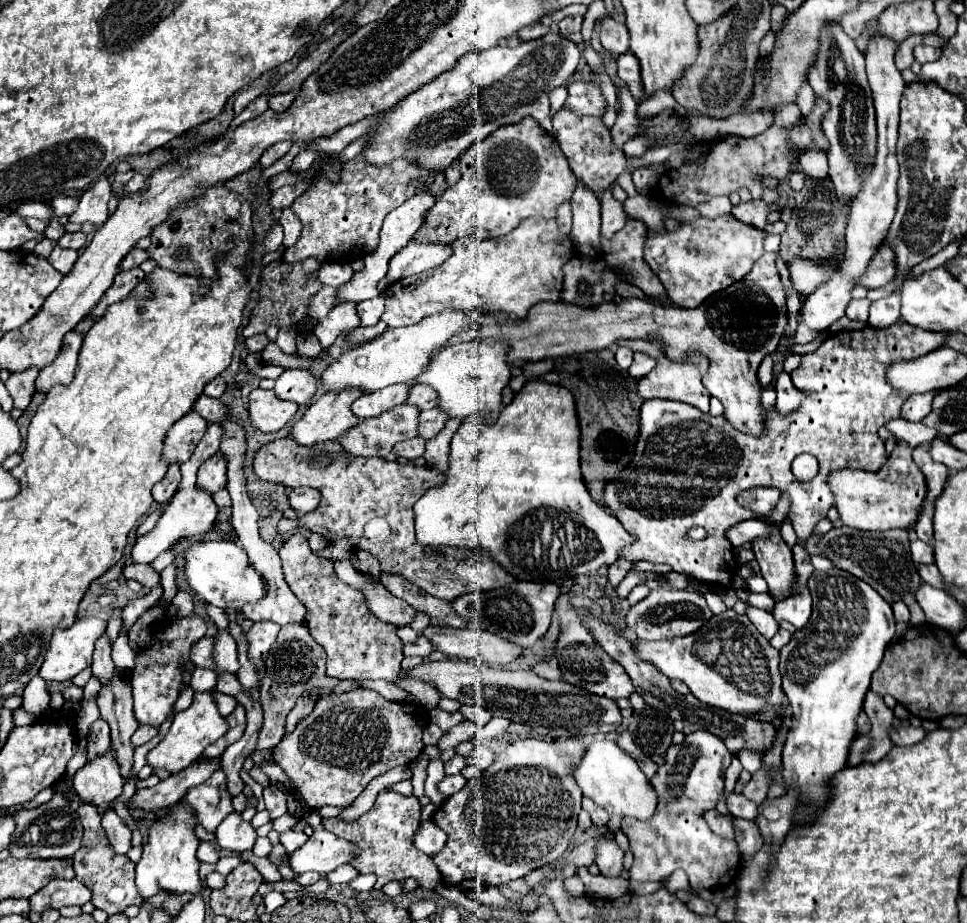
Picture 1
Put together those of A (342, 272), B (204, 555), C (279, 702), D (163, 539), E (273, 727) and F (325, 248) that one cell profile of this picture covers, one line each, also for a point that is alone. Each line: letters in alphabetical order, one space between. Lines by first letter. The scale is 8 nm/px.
A
B
C E
D
F

